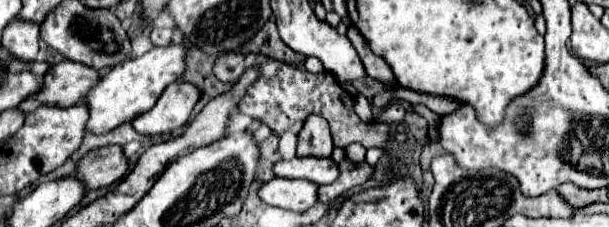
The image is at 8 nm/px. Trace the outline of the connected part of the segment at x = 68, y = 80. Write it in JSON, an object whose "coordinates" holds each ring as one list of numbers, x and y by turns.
{"coordinates":[[64,59,48,69,44,79,44,89,38,95,22,101,20,109,24,113,30,113,40,103,66,105,66,107,76,105,80,103,80,97,84,97,84,93,88,93,88,89,96,85,98,79,100,79,100,71,94,71,88,65,80,65,76,61,72,63]]}

